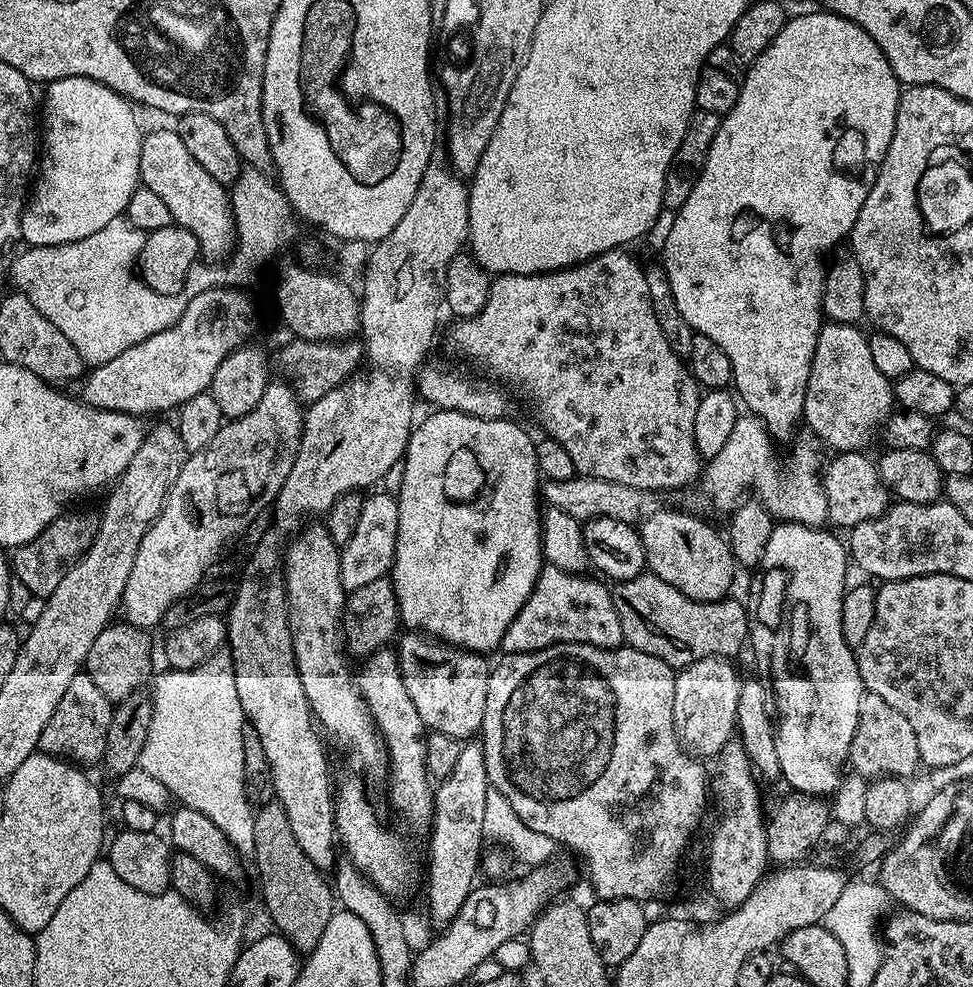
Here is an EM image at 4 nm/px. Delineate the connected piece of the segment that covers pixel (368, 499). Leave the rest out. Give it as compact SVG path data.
M376 491L364 496L362 518L358 518L358 527L350 537L350 542L343 544L340 549L340 573L345 593L370 586L374 578L388 576L392 570L392 559L398 542L398 499L393 493Z

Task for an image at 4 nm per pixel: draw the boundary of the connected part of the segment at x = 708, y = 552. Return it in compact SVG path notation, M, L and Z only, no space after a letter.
M672 508L651 512L638 524L647 571L662 578L662 582L670 582L674 590L682 590L682 594L691 600L714 602L725 599L731 593L728 591L738 573L727 539L721 533L719 536L706 521L688 512L675 512Z

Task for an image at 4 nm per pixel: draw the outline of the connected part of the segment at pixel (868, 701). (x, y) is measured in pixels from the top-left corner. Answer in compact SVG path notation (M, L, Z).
M865 691L862 698L862 706L858 706L858 730L854 730L854 742L850 742L848 747L847 763L864 782L879 780L882 776L894 776L897 778L909 778L916 772L916 768L921 765L918 754L918 738L914 738L914 729L910 727L910 722L906 722L906 714L894 710L894 706L886 706L878 694Z

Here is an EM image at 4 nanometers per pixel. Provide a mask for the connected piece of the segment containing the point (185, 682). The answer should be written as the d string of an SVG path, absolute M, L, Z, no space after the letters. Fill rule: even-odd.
M221 650L214 653L209 660L202 662L202 666L198 666L194 670L164 670L160 677L157 675L156 689L151 689L152 698L152 717L150 718L150 732L146 734L146 744L142 746L142 754L140 755L139 767L146 770L151 777L158 778L171 795L175 797L179 803L186 808L193 808L202 814L206 814L206 818L210 818L210 822L214 822L214 826L218 826L218 830L222 830L222 834L226 834L226 838L231 844L236 845L236 851L241 857L248 858L252 856L254 850L254 804L248 801L248 792L244 789L244 728L246 732L246 721L244 719L244 711L242 710L242 702L238 702L238 682L234 678L234 666L232 665L232 653L228 650Z

